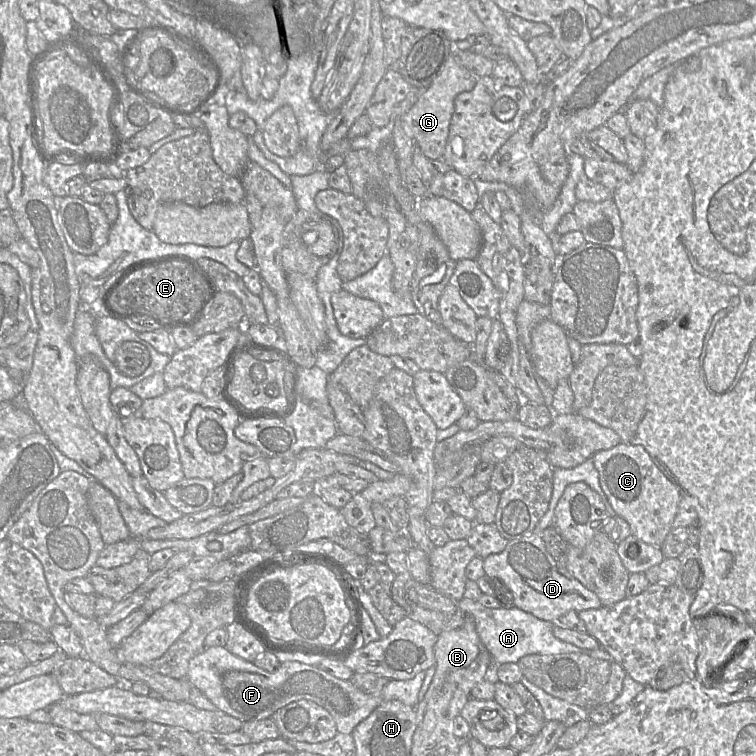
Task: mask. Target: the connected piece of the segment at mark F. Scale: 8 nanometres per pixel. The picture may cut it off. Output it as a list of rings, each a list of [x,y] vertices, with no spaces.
[[[223,646],[204,648],[190,660],[187,673],[187,680],[220,711],[242,722],[269,718],[287,704],[305,699],[326,709],[332,715],[337,731],[343,734],[351,734],[383,701],[398,700],[407,706],[416,707],[424,678],[425,672],[420,672],[410,680],[389,680],[379,694],[367,694],[349,680],[339,679],[313,665],[284,661],[277,670],[268,672],[254,662],[232,654]]]

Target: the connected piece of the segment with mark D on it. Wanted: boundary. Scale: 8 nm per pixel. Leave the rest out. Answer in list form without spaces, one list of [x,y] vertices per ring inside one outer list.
[[[532,533],[508,541],[505,549],[483,559],[485,576],[500,579],[513,594],[513,606],[535,617],[554,623],[568,611],[598,609],[602,603],[592,591],[575,579],[547,551],[540,534]]]

